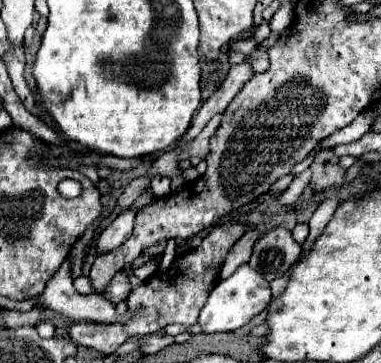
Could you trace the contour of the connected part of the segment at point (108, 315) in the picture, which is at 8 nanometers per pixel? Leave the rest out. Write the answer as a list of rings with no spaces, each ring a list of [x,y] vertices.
[[[68,259],[46,283],[44,291],[34,297],[36,305],[44,309],[52,309],[73,322],[114,323],[118,319],[114,305],[108,299],[100,297],[100,294],[78,293],[72,285],[72,277],[66,275],[66,265]]]

